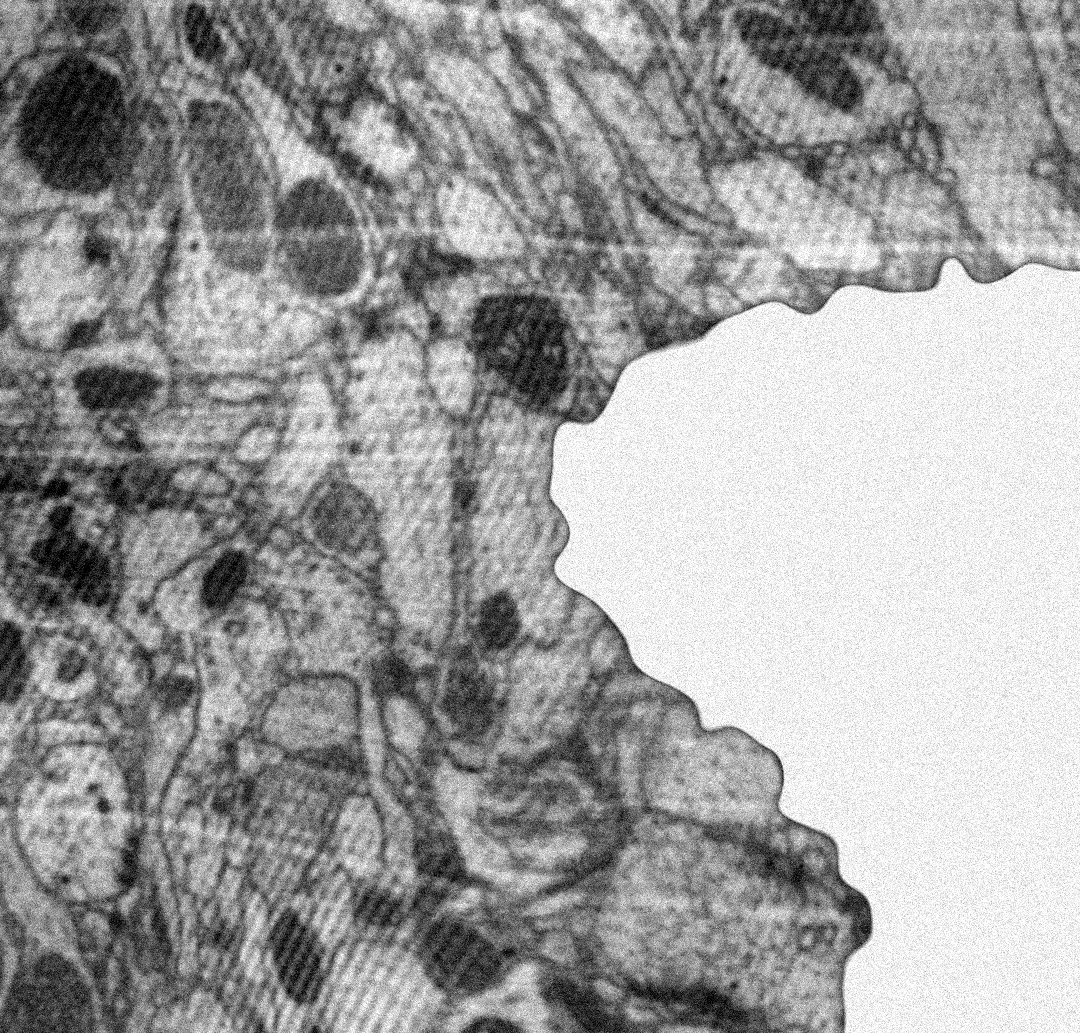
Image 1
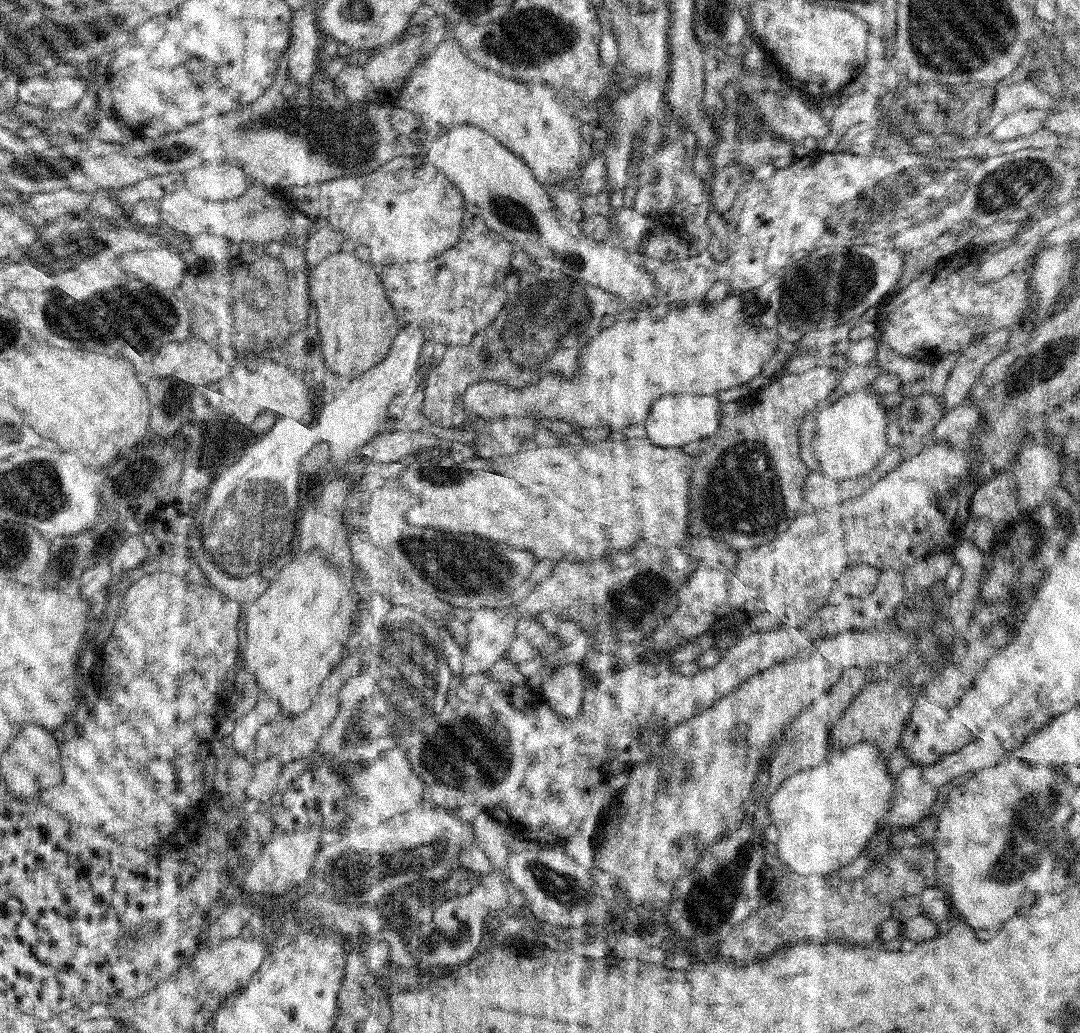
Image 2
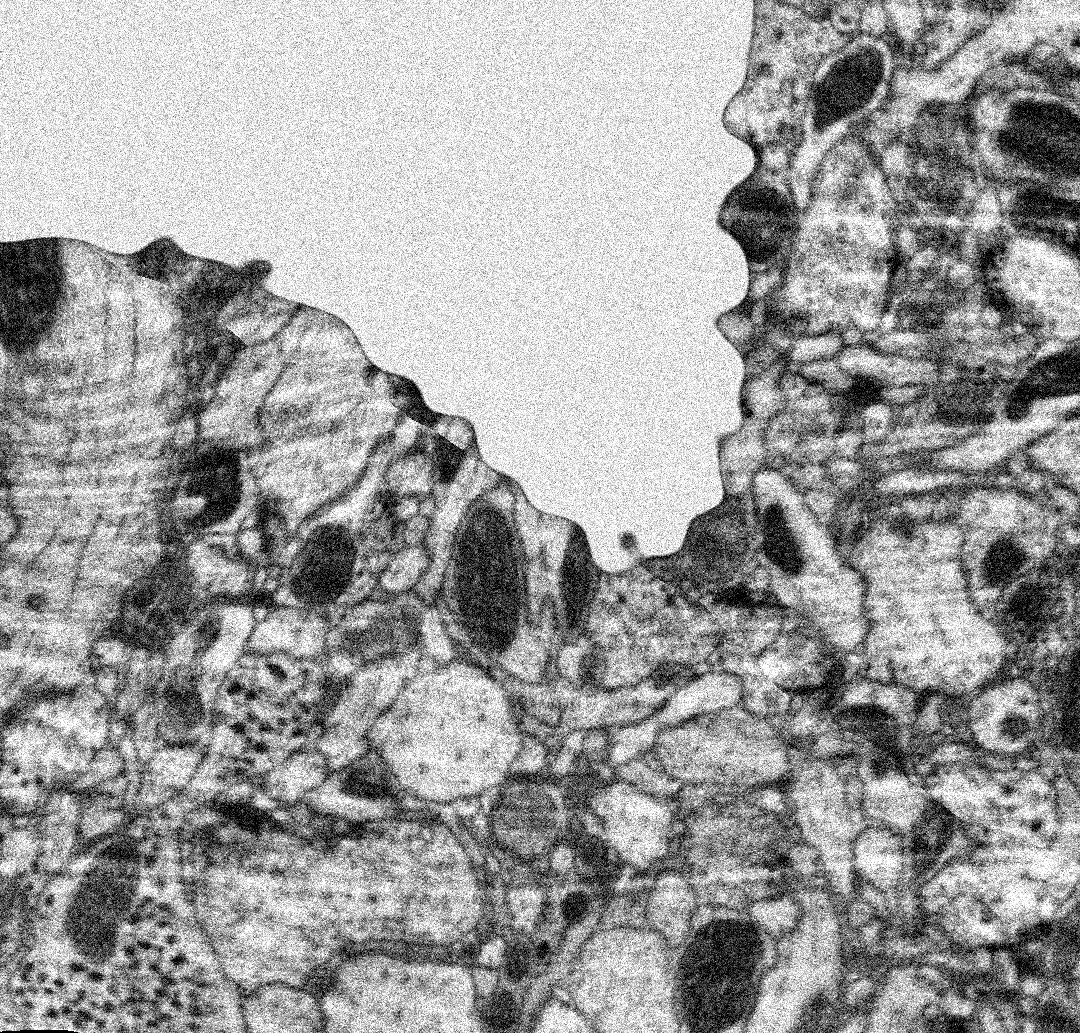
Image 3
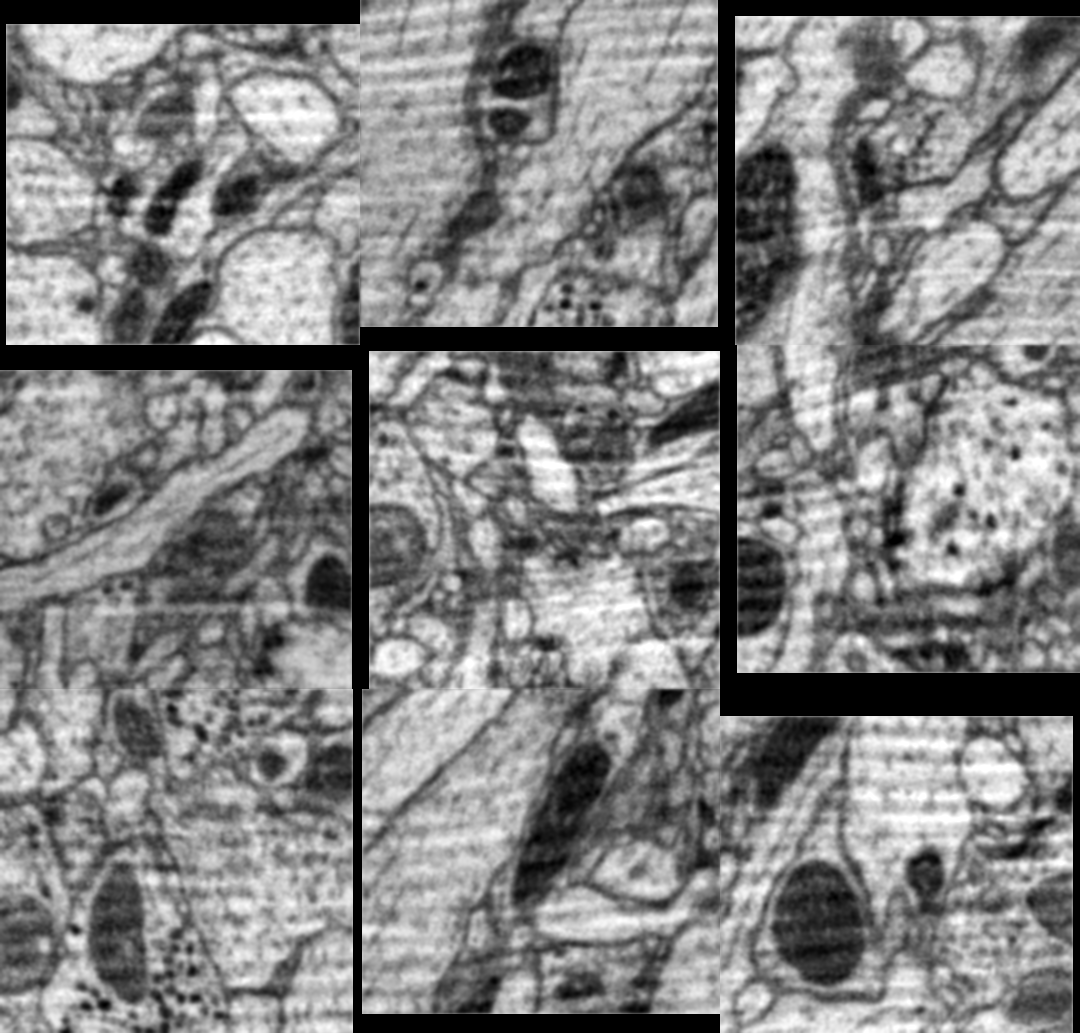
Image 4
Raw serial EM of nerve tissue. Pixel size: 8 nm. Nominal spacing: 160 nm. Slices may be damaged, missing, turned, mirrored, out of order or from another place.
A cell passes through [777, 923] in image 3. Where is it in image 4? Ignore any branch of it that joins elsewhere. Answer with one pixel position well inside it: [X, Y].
[786, 531]

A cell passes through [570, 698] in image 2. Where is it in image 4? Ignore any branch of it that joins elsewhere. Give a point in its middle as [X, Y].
[720, 871]

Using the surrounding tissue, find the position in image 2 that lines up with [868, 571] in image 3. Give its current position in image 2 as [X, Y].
[522, 161]

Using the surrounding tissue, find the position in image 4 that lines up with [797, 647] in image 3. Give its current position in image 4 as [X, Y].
[491, 647]

